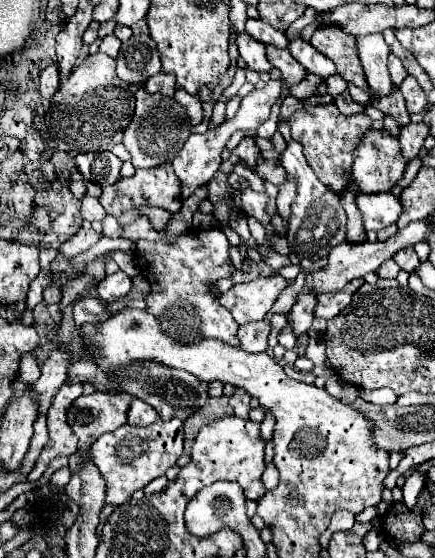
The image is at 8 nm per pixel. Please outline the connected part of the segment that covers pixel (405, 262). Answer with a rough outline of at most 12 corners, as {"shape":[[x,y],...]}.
{"shape":[[403,248],[393,256],[405,272],[415,272],[419,256],[413,248]]}

